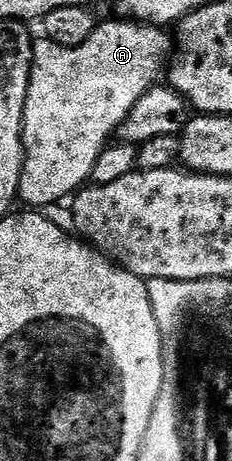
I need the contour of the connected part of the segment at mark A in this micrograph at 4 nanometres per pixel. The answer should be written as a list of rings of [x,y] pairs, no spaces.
[[[113,20],[95,24],[90,38],[79,45],[35,40],[22,120],[24,156],[18,195],[21,204],[26,204],[23,206],[45,207],[73,198],[93,178],[96,159],[128,119],[132,107],[159,84],[158,76],[167,68],[172,37],[165,28]]]

